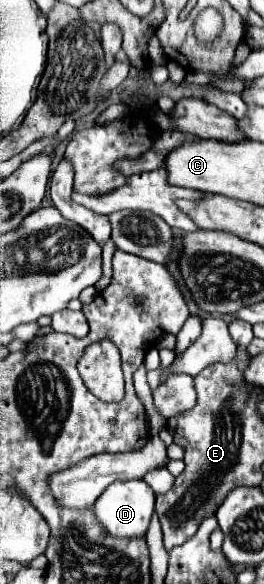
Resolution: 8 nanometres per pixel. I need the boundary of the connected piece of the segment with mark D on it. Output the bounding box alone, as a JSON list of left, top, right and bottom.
[94,480,154,538]

